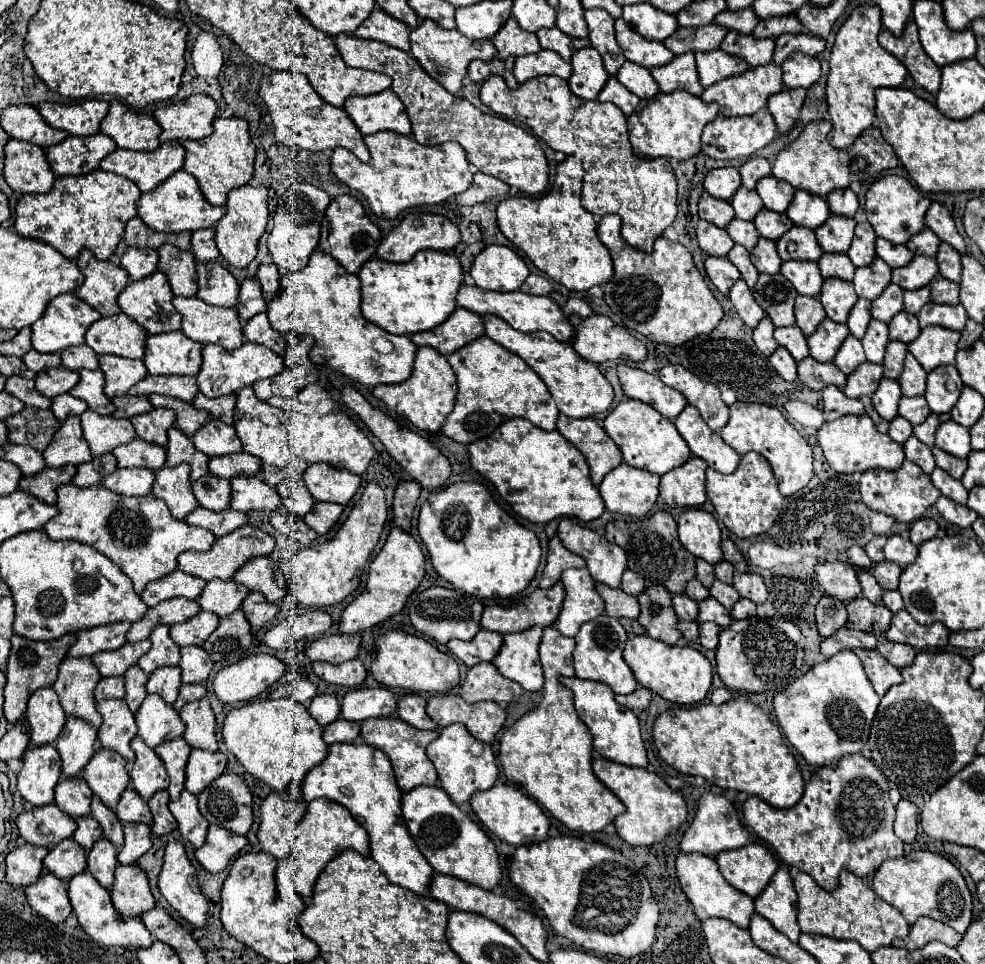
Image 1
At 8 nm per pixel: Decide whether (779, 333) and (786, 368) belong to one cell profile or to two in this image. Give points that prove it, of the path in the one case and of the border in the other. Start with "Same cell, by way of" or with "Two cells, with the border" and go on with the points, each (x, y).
Two cells, with the border (779, 345), (786, 348), (786, 350), (788, 350), (788, 352), (792, 354), (794, 360), (796, 360), (797, 363)

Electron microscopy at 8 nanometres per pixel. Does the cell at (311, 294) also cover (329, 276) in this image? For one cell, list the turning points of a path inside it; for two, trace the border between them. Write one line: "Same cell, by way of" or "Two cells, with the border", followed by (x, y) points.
Same cell, by way of (313, 301)

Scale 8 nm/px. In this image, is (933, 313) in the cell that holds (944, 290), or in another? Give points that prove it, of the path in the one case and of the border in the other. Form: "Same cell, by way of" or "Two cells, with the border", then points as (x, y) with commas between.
Two cells, with the border (931, 301), (936, 302), (936, 304), (947, 304), (950, 306), (957, 306), (959, 303)

